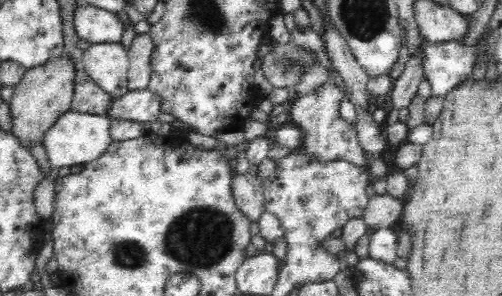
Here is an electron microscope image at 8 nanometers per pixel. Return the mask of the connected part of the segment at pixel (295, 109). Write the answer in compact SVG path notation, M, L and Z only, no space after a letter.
M334 83L323 84L311 94L303 94L291 107L291 121L302 133L300 149L310 153L318 161L335 161L345 159L358 166L366 165L366 155L360 146L356 129L353 123L341 119L339 115L339 102L345 95Z

